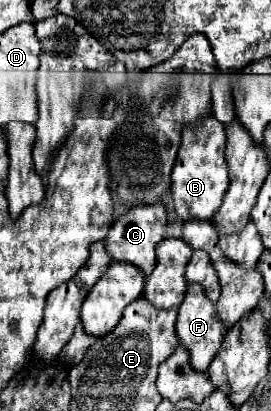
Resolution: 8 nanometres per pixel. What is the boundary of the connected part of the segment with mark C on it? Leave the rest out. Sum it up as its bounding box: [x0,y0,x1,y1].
[105,204,167,276]

